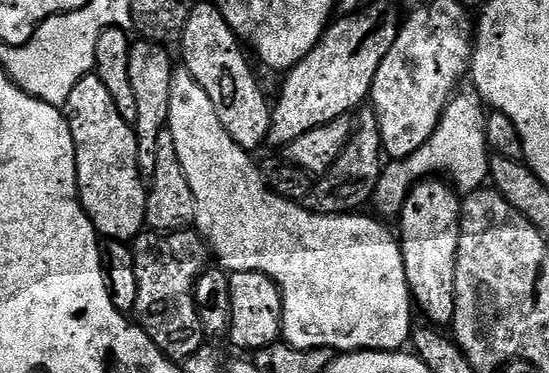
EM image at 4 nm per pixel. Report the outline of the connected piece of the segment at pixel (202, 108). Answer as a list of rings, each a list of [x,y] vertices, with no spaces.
[[[186,70],[176,71],[173,78],[173,90],[171,91],[171,105],[169,106],[169,118],[167,128],[173,134],[173,146],[177,150],[177,158],[181,158],[181,166],[185,170],[185,178],[189,178],[189,186],[193,190],[195,199],[195,223],[200,236],[207,242],[207,247],[213,253],[220,265],[228,273],[233,272],[264,272],[281,290],[283,299],[283,334],[282,339],[293,348],[309,351],[310,348],[330,348],[339,354],[349,352],[398,352],[411,339],[413,323],[411,324],[411,308],[413,312],[413,297],[411,287],[405,278],[405,262],[403,251],[399,248],[399,242],[394,231],[391,232],[383,224],[378,224],[371,216],[359,216],[363,214],[344,214],[341,216],[321,216],[311,211],[302,203],[281,198],[276,192],[272,192],[267,186],[264,173],[254,164],[252,153],[244,148],[239,148],[233,138],[221,126],[221,118],[217,118],[217,110],[213,110],[213,102],[209,102],[209,94],[201,90],[196,80]]]

